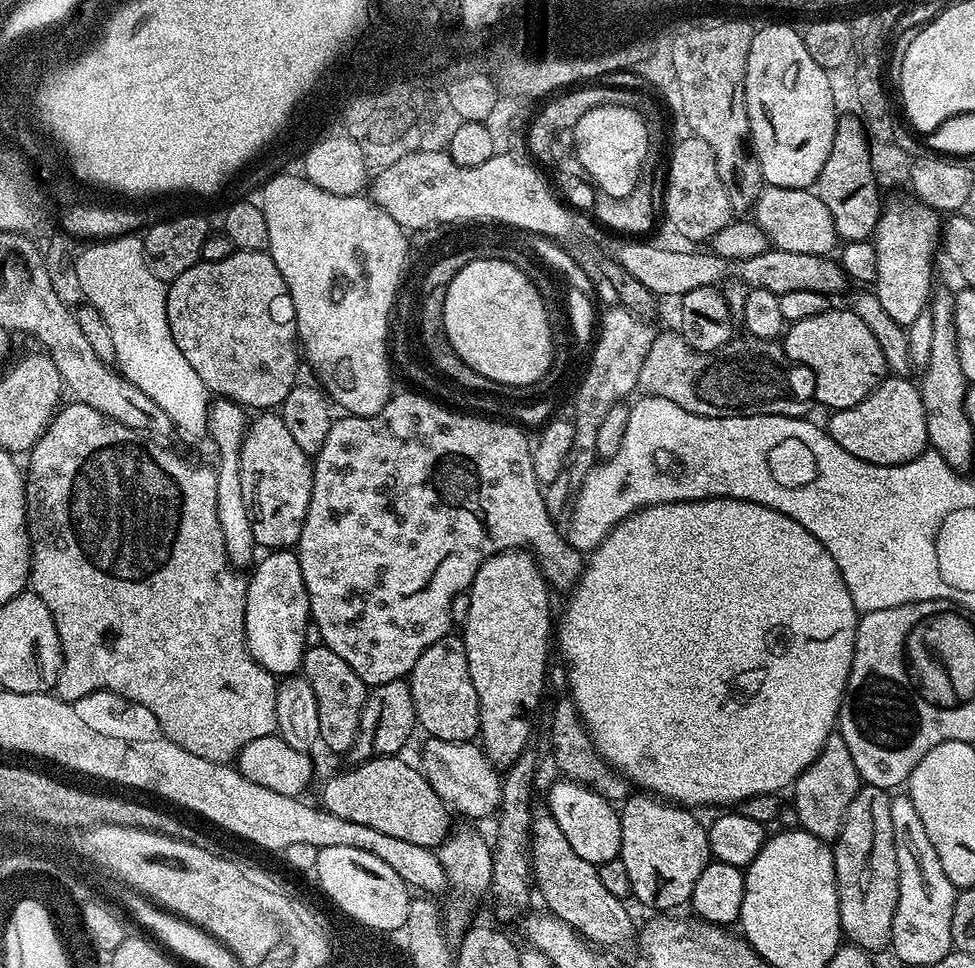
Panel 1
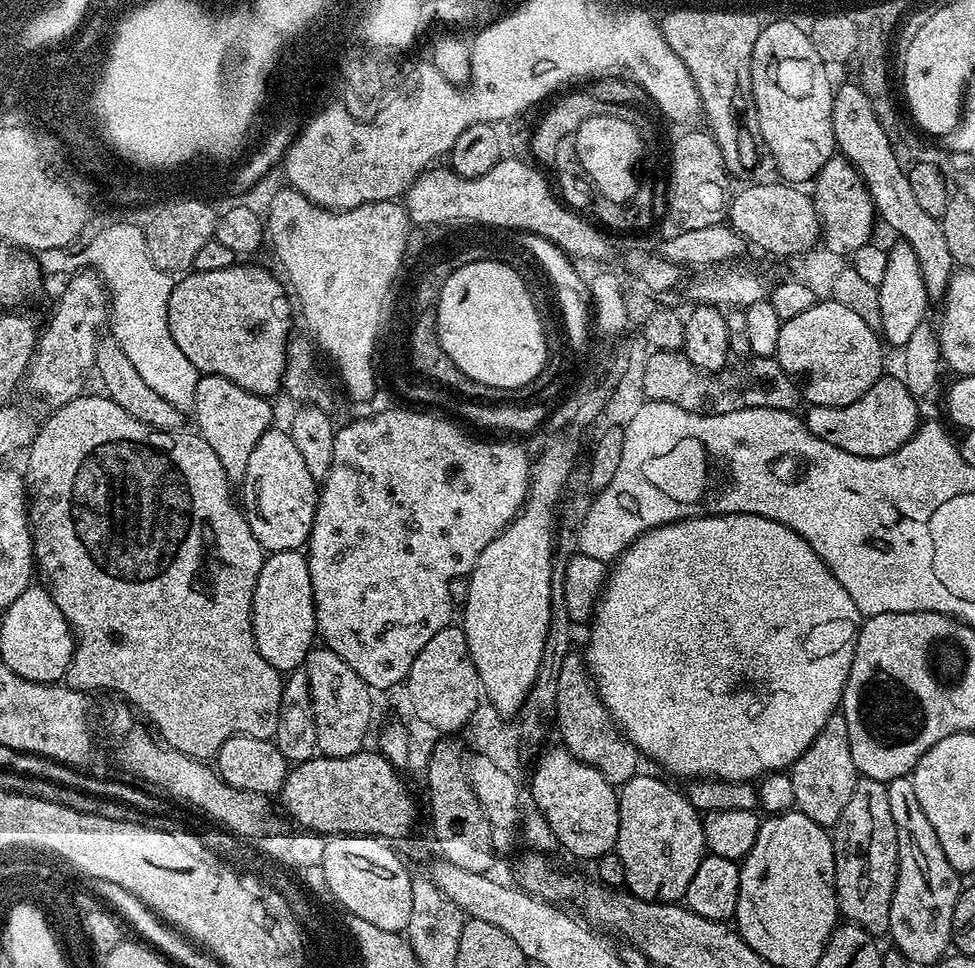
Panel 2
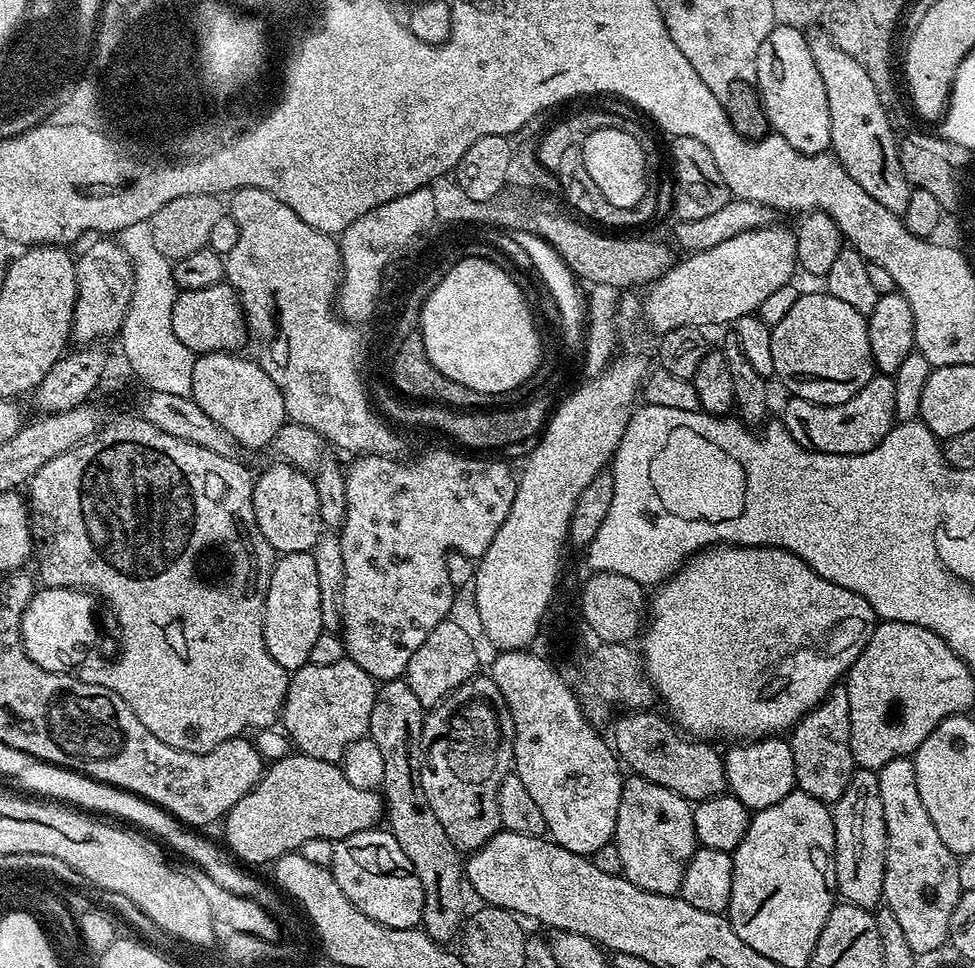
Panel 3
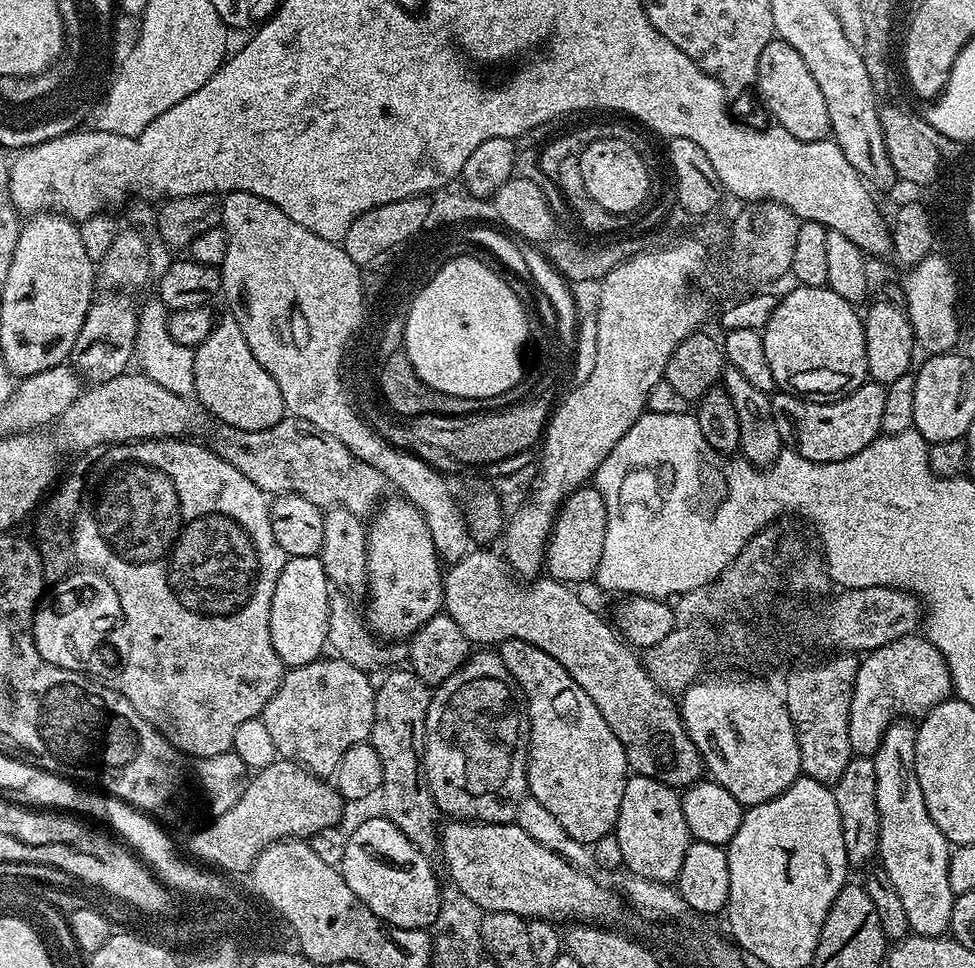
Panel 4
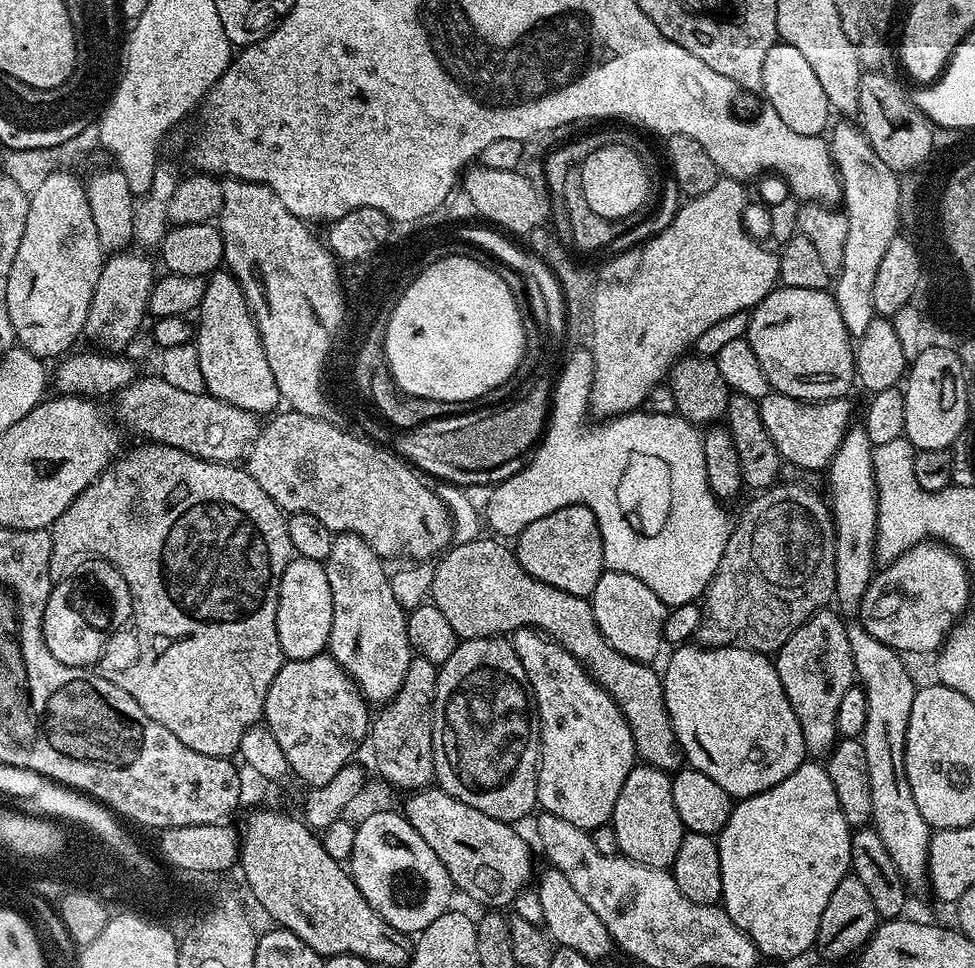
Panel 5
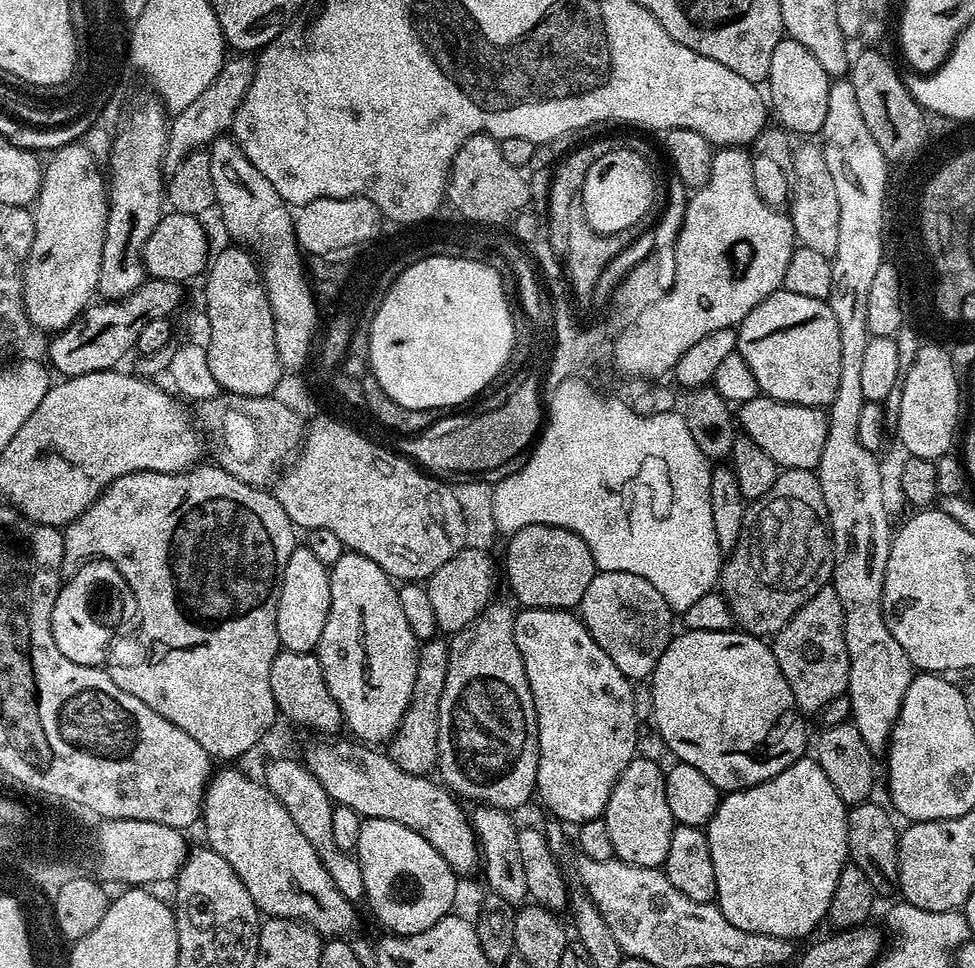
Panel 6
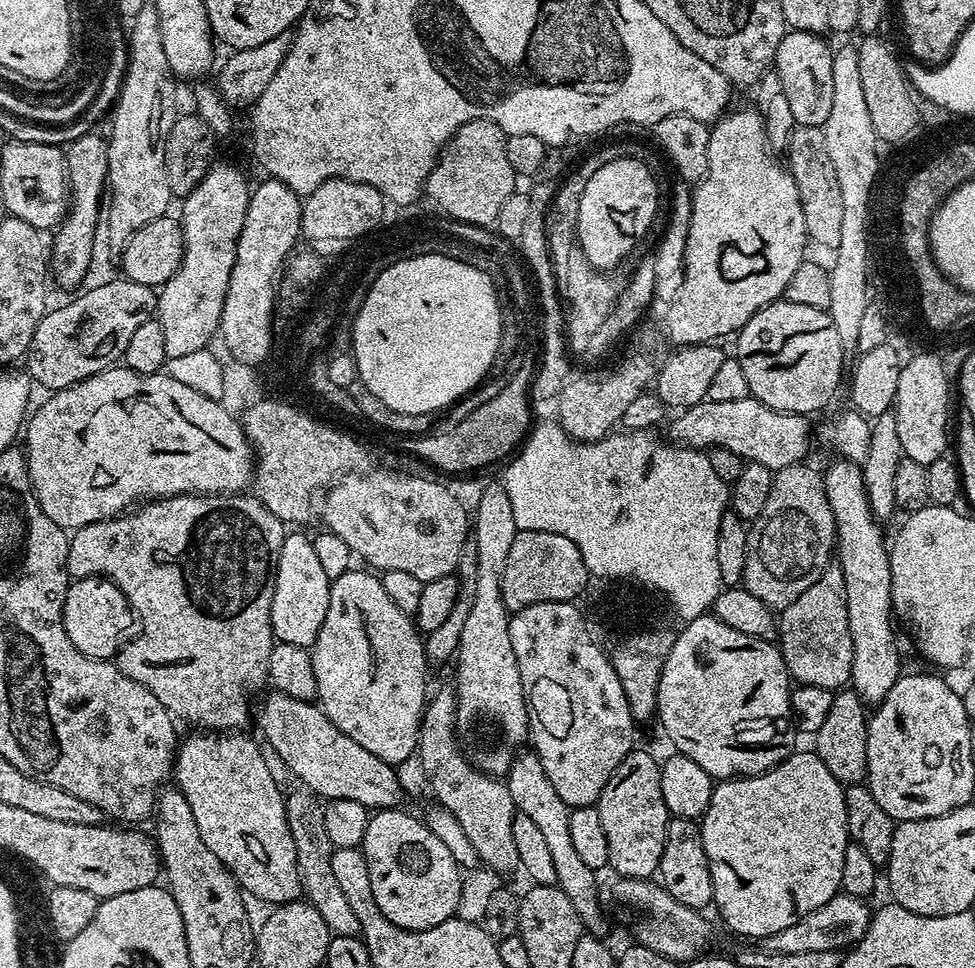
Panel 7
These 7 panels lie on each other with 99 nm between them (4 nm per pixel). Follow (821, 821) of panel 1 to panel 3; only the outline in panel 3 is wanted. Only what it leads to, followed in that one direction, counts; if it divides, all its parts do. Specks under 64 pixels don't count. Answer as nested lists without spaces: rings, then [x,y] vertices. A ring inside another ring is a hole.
[[[837,686],[817,708],[812,708],[799,720],[790,732],[790,743],[796,767],[796,788],[801,792],[818,798],[823,804],[835,805],[842,798],[846,786],[850,786],[852,773],[858,765],[850,750],[850,698],[847,687]]]

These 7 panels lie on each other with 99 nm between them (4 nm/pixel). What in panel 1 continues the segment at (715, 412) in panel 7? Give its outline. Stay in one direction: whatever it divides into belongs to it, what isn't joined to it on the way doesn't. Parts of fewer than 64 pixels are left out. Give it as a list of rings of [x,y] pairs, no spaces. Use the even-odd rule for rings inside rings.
[[[889,375],[877,388],[858,406],[853,408],[838,408],[831,413],[832,416],[826,423],[828,435],[842,446],[854,458],[862,458],[871,464],[905,464],[908,460],[920,456],[929,447],[928,431],[926,430],[926,410],[922,406],[922,394],[915,383],[911,384],[908,376]]]

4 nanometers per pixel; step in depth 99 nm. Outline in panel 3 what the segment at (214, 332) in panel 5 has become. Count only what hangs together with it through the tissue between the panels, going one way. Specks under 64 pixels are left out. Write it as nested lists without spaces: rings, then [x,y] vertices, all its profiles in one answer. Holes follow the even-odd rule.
[[[205,352],[197,355],[192,361],[192,400],[210,414],[210,418],[226,430],[233,445],[244,448],[264,448],[273,443],[276,435],[284,429],[286,423],[286,406],[282,402],[282,394],[274,382],[270,382],[270,374],[262,370],[255,359],[244,357],[234,352]]]

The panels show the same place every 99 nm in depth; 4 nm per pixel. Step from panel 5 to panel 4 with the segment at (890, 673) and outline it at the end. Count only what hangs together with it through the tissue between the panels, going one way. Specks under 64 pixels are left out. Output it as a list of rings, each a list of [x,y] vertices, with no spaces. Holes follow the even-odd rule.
[[[908,722],[900,723],[904,724],[889,724],[872,756],[880,815],[878,860],[886,874],[890,874],[894,890],[898,890],[909,929],[917,936],[937,937],[945,935],[952,923],[954,897],[948,870],[950,845],[942,830],[934,826],[934,818],[930,818],[926,810],[926,798],[922,798],[922,786],[918,786],[914,762],[916,728]]]

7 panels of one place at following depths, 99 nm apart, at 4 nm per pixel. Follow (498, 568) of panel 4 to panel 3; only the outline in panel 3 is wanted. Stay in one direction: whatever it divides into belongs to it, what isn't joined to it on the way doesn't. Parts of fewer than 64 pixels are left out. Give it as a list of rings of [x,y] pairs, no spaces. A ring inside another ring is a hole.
[[[632,710],[629,716],[624,716],[616,724],[616,740],[614,739],[614,751],[622,761],[623,767],[629,773],[646,778],[658,786],[666,786],[666,790],[674,790],[684,800],[699,802],[709,800],[715,796],[725,795],[729,791],[728,775],[724,769],[723,755],[711,748],[711,743],[693,738],[677,728],[675,723],[667,715],[659,716],[652,710]]]

